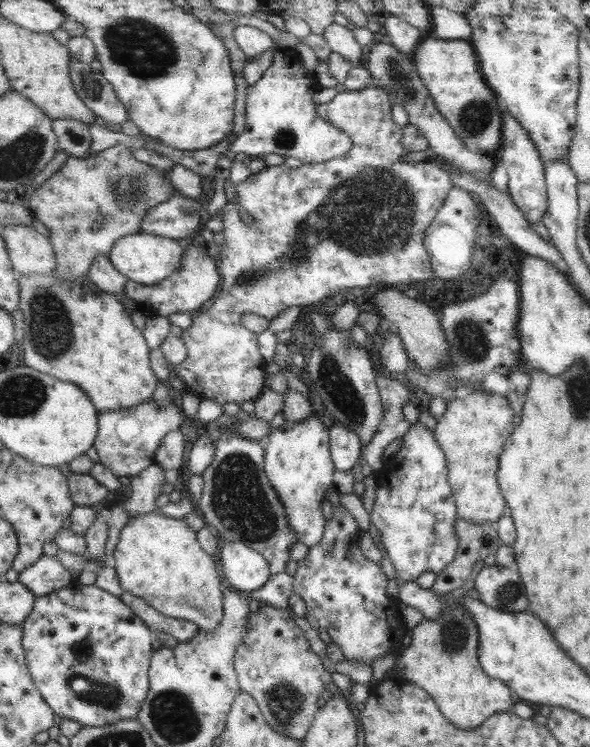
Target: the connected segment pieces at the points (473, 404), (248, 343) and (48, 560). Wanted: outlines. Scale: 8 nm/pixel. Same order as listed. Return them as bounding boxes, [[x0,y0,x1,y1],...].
[[436,392,513,524],[174,86,453,406],[18,554,73,597]]

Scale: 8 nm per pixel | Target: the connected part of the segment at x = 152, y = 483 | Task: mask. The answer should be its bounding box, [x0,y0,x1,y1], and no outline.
[122,463,165,519]

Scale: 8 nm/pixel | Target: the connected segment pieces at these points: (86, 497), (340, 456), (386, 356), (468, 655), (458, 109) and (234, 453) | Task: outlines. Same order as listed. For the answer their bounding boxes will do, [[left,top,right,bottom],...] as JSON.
[[67,473,111,507],[330,424,364,470],[379,332,411,375],[390,602,511,730],[414,38,502,154],[196,430,298,576]]

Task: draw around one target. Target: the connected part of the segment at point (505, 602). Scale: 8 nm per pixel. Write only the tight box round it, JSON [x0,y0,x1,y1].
[474,565,528,612]

